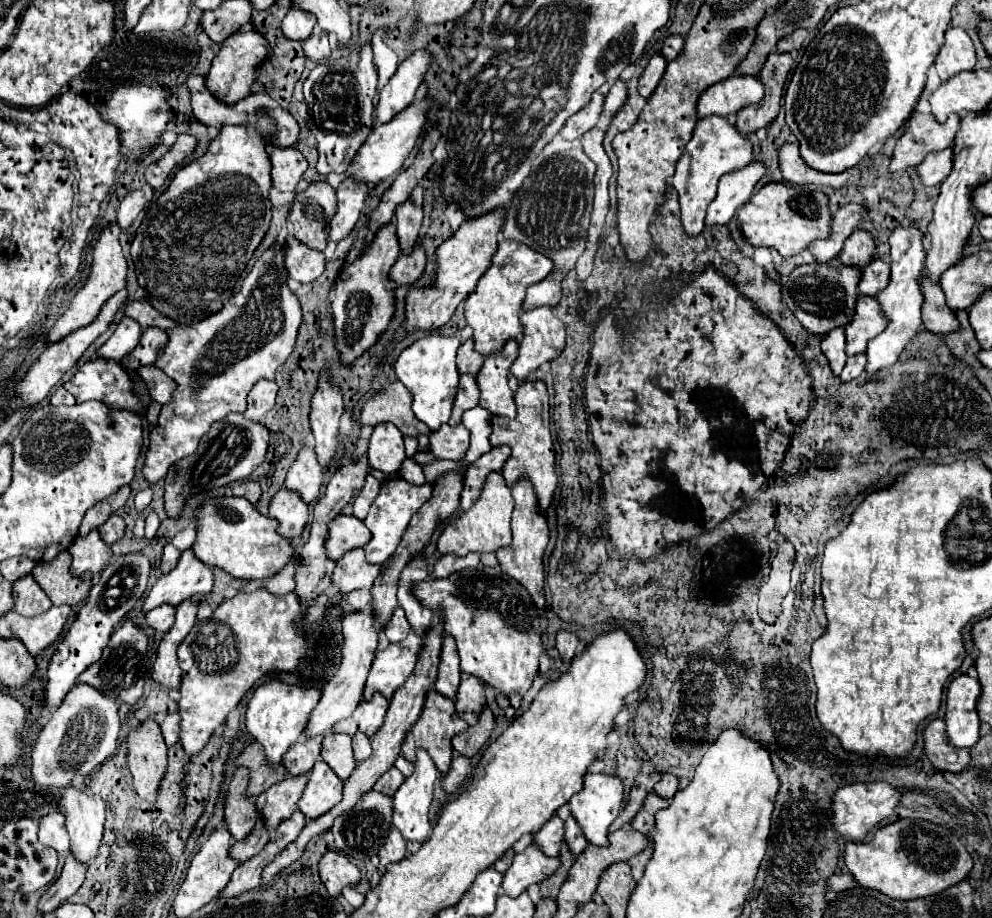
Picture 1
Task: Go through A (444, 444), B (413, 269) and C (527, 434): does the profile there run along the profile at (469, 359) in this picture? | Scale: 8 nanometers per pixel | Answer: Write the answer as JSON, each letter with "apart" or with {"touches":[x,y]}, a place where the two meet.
{"A":"apart","B":"apart","C":"apart"}

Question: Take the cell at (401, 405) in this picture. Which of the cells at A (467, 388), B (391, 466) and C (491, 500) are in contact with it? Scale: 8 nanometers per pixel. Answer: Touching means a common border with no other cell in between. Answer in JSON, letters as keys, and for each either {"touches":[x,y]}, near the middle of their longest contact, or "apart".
{"A":"apart","B":{"touches":[393,426]},"C":"apart"}

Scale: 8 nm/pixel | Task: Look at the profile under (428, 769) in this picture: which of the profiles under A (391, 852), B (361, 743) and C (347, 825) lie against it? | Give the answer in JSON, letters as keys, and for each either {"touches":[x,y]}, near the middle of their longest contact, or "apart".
{"A":{"touches":[400,834]},"B":"apart","C":{"touches":[391,812]}}

